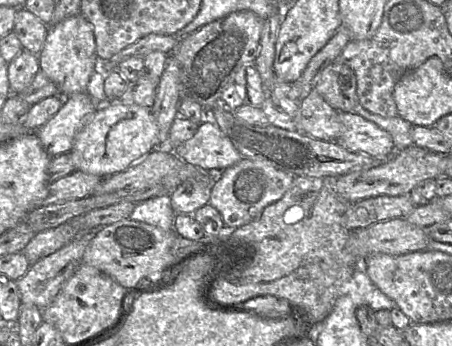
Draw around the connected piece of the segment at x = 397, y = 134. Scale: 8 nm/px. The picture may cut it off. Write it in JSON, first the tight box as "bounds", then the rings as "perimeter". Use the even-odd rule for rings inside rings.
{"bounds":[353,102,414,151],"perimeter":[[[359,102],[354,107],[353,113],[360,115],[387,131],[392,137],[395,151],[414,145],[411,136],[413,125],[400,116],[382,117],[369,112]]]}

